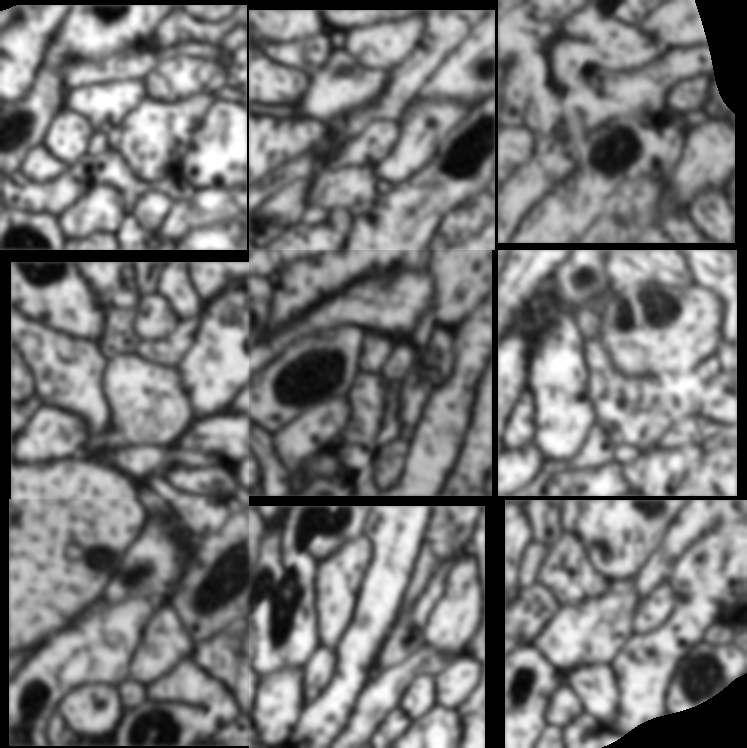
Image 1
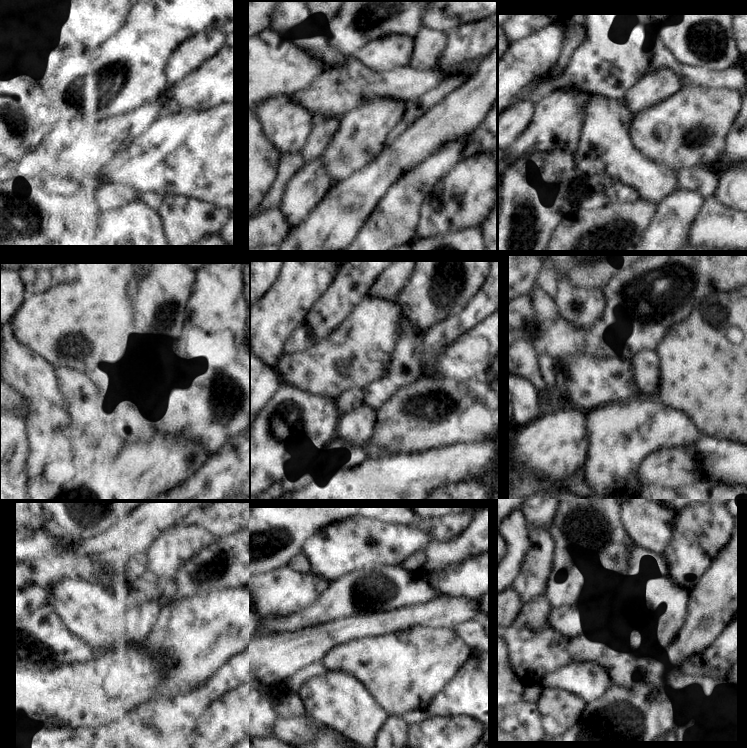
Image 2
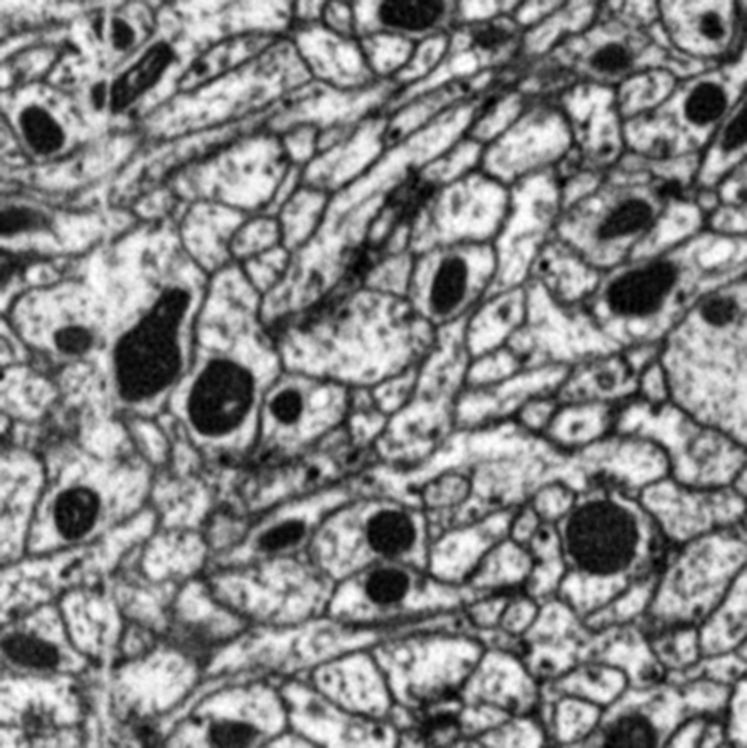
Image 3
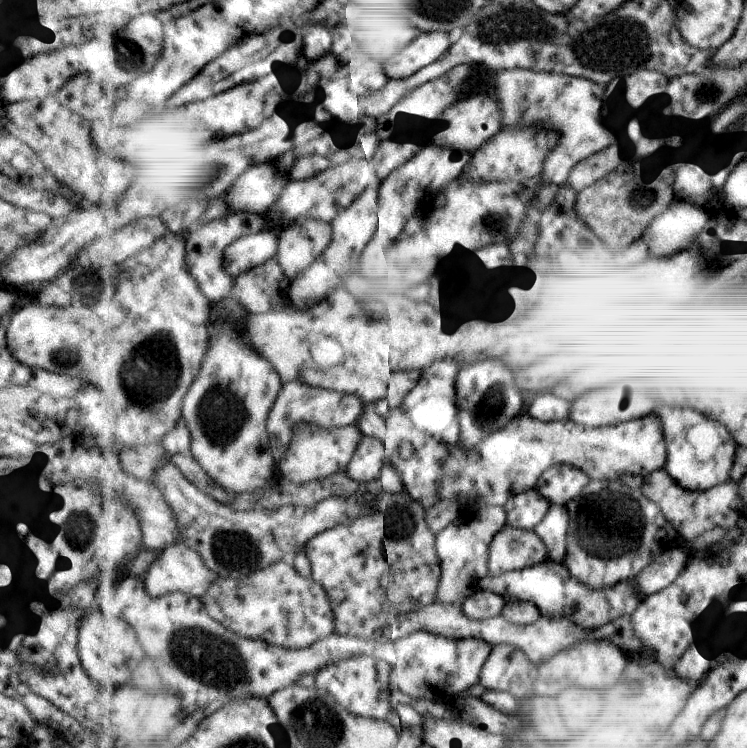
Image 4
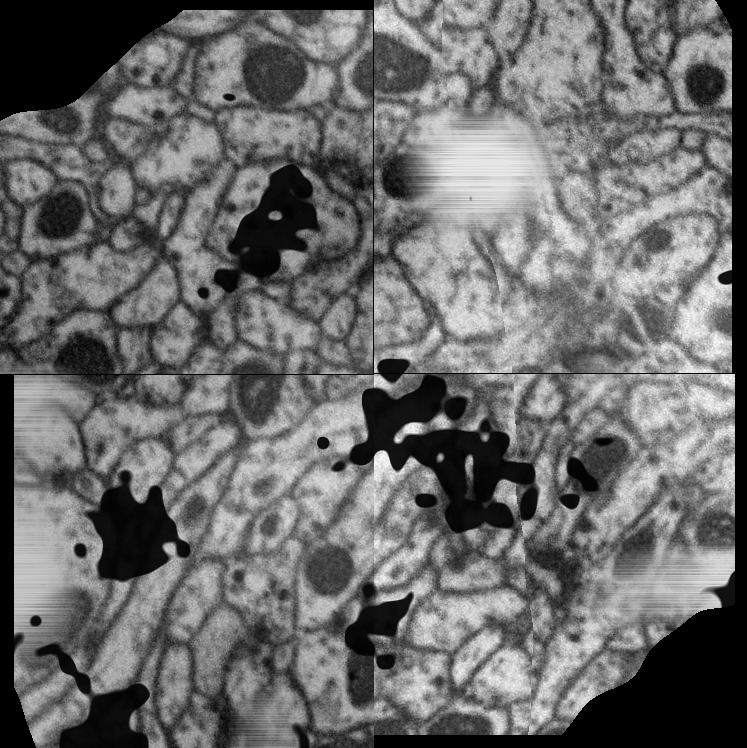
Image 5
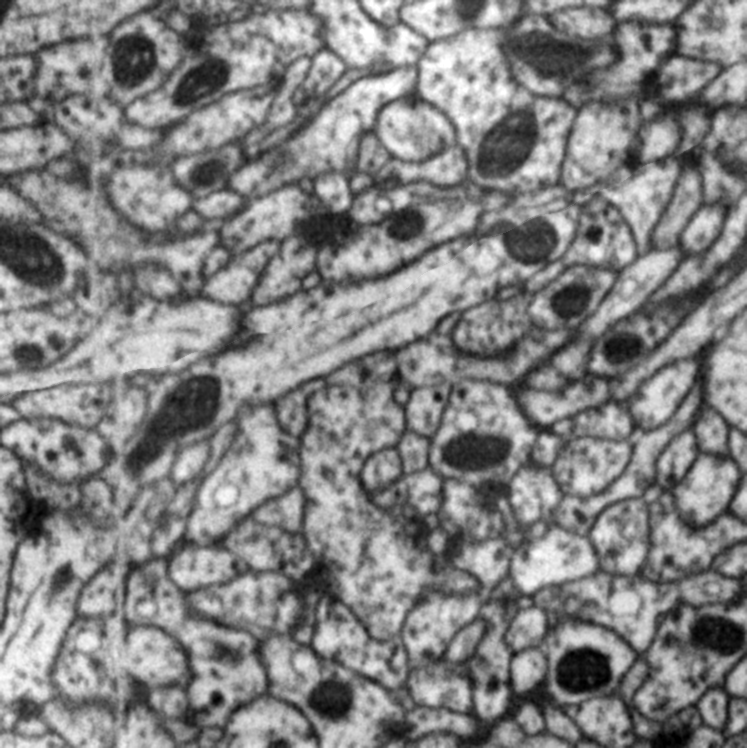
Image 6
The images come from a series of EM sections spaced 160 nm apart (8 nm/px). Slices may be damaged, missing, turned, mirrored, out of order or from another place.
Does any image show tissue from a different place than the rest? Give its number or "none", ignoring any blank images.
none

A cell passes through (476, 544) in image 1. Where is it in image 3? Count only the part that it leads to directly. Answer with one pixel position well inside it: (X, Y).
(301, 216)

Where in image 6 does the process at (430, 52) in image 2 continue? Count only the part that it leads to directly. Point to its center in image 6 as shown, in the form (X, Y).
(331, 143)

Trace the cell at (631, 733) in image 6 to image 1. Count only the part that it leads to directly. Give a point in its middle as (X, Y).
(66, 137)

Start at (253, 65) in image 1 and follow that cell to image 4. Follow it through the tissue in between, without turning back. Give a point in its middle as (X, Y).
(363, 684)

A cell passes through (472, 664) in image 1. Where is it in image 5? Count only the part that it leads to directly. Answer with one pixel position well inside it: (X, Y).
(507, 675)

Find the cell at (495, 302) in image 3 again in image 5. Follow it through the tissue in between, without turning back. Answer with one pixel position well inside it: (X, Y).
(269, 528)

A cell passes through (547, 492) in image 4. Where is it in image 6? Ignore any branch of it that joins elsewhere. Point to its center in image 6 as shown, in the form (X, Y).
(587, 466)

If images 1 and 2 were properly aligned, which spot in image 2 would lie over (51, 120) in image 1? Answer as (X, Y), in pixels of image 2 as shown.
(565, 727)

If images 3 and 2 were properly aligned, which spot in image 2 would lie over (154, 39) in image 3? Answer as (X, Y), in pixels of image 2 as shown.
(138, 34)

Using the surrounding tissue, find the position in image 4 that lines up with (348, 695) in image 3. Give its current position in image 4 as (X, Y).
(349, 707)

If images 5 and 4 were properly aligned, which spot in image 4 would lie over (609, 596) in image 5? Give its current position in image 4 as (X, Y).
(264, 52)

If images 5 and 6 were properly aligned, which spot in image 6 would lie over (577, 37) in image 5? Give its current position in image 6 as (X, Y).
(45, 559)

